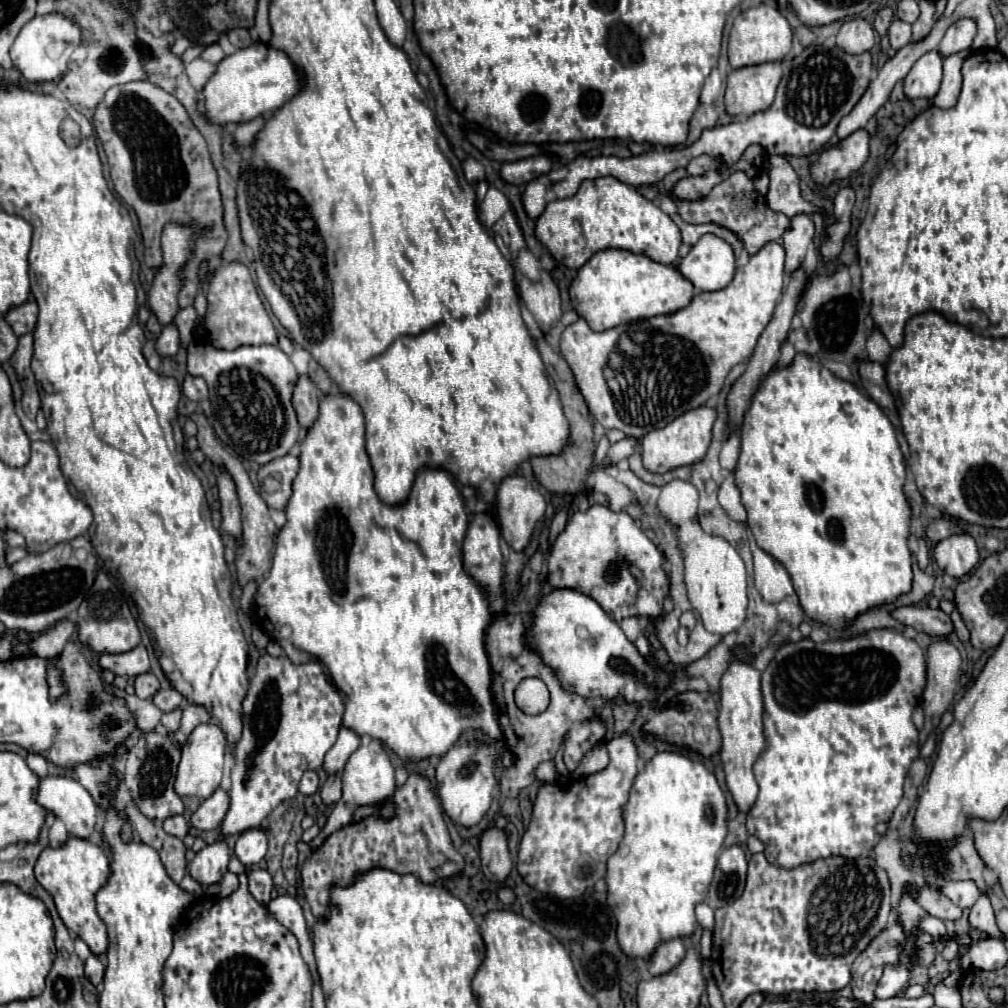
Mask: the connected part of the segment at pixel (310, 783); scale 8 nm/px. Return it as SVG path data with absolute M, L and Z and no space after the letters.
M304 771L302 781L300 781L300 793L304 795L312 795L318 791L318 773L316 771Z

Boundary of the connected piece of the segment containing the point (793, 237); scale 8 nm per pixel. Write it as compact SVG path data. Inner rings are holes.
M808 215L792 217L790 229L782 235L782 245L786 251L786 263L784 263L786 275L792 275L796 269L800 269L808 245L812 243L812 237L814 237L814 223L810 221L810 217Z

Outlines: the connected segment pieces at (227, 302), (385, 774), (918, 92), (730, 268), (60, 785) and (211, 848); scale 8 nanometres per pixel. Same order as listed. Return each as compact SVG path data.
M230 263L228 267L216 269L208 285L208 313L204 325L208 327L210 341L214 347L234 349L240 345L276 345L278 333L256 293L250 271L242 263Z
M372 739L368 745L358 747L358 749L352 753L352 757L348 759L348 763L346 763L346 767L344 767L344 773L342 773L342 797L340 797L340 801L334 805L334 811L330 813L326 827L324 827L324 829L320 831L320 835L310 843L310 847L320 847L320 845L324 843L324 839L326 839L330 833L334 833L334 831L338 831L340 827L352 823L352 815L354 815L354 811L356 811L358 807L362 807L362 805L374 805L374 803L386 799L388 795L392 795L394 789L396 789L394 767L392 767L392 763L390 763L390 759L388 759L388 755L386 755L386 751L384 751L384 745L382 745L380 741L376 741L376 739Z
M934 51L922 55L904 79L906 99L932 99L942 81L942 57Z
M706 233L680 261L678 269L698 291L718 291L726 287L736 271L734 249L718 235Z
M70 777L40 779L38 803L64 821L70 835L88 839L96 831L98 805L92 795Z
M216 841L198 851L196 857L186 865L186 871L204 887L216 885L228 871L228 859L228 845L224 841Z

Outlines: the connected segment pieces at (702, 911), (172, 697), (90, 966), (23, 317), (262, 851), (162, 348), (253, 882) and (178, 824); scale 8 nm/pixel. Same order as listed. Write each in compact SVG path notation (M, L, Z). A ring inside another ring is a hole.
M700 903L696 907L696 919L702 929L710 929L710 931L714 929L714 911L706 903Z
M160 689L160 691L152 697L152 701L154 701L154 705L156 705L158 709L162 709L162 711L172 711L172 709L176 709L178 705L182 705L184 697L182 697L176 689Z
M90 955L88 961L86 961L86 979L98 987L102 983L102 977L104 977L104 965L102 965L102 959L96 957L96 955Z
M26 301L20 307L14 307L6 313L6 321L10 323L12 331L20 337L26 333L32 333L36 327L36 319L38 319L38 305L36 301Z
M248 829L238 837L234 855L240 859L242 865L250 867L256 865L266 855L266 847L268 847L266 833L262 829Z
M174 323L170 325L164 325L158 341L156 341L156 349L162 357L168 357L168 355L176 355L180 347L180 339L178 339L178 329Z
M252 869L248 873L248 887L250 893L254 895L254 899L260 905L268 905L270 903L270 891L272 891L272 877L266 869Z
M174 815L174 817L168 817L164 821L164 831L168 835L174 835L178 839L184 839L184 835L188 833L188 823L186 823L186 819L182 815Z

